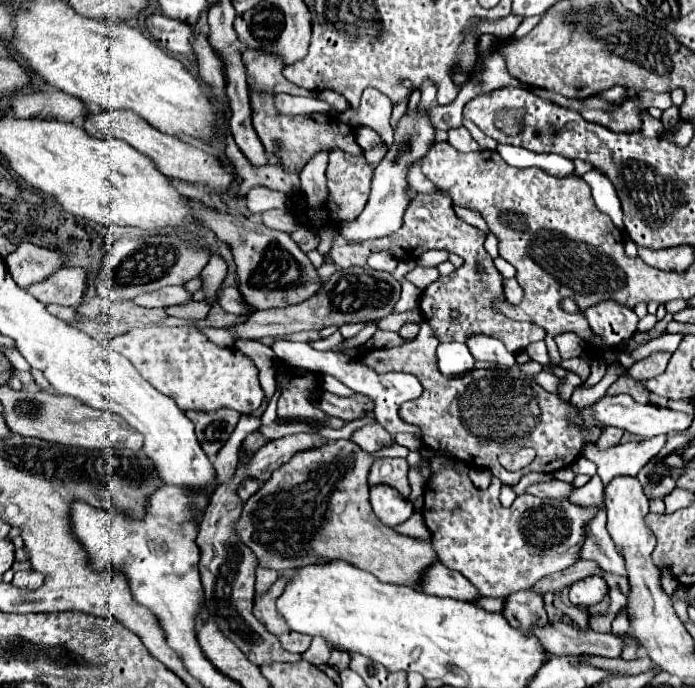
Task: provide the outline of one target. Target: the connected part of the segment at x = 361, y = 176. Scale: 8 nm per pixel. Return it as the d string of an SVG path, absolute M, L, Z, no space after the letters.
M332 150L326 176L328 200L338 204L340 220L354 220L368 202L373 169L366 164L364 156Z

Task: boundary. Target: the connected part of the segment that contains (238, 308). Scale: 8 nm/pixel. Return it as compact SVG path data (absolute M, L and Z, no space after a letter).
M222 288L222 292L220 292L220 306L226 312L232 312L232 314L248 316L250 312L254 312L250 306L246 306L242 302L242 294L240 294L238 288Z

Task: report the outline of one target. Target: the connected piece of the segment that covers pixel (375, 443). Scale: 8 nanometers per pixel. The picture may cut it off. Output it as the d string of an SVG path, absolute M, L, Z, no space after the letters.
M364 426L352 436L352 440L360 444L360 448L364 448L366 452L378 452L382 450L382 446L390 446L394 438L380 426Z

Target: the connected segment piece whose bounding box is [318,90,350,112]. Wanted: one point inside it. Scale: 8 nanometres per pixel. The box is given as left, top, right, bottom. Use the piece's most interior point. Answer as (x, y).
(335, 100)

